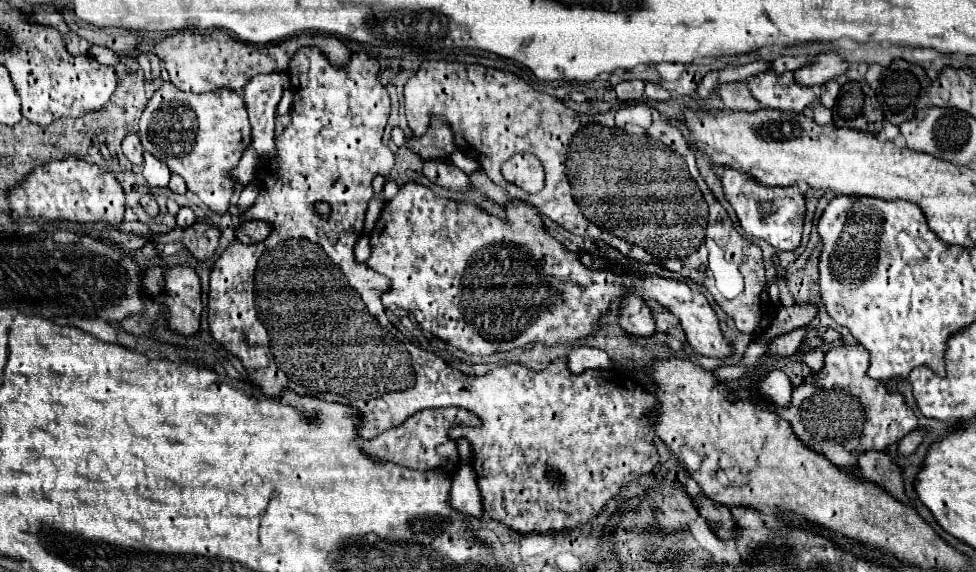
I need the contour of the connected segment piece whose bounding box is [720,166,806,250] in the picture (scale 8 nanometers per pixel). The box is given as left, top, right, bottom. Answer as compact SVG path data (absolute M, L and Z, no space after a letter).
M724 166L722 168L722 186L726 200L732 204L732 208L738 214L740 226L746 230L748 236L754 236L758 240L766 240L778 250L796 250L802 238L802 222L804 222L804 200L796 186L788 188L770 188L748 174L742 174L734 168Z

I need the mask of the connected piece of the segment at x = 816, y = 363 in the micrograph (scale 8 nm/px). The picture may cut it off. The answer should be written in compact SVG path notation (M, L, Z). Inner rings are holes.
M812 350L810 354L806 354L804 358L802 358L802 362L806 362L814 372L818 372L820 368L822 368L822 364L824 364L824 354L822 354L822 350Z

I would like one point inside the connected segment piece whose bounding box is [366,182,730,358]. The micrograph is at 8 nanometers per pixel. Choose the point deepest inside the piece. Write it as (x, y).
(483, 284)

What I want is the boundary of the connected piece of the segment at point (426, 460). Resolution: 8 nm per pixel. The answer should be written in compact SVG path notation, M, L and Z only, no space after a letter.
M434 408L434 410L420 410L414 416L410 416L400 428L386 430L380 436L372 440L362 440L362 448L366 454L388 460L400 466L416 468L416 470L428 470L428 468L444 468L446 472L454 472L458 464L458 452L456 442L448 438L448 430L457 425L481 427L481 421L476 416L463 408Z

